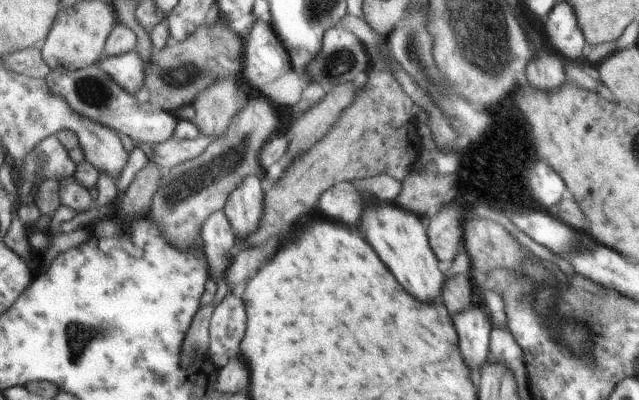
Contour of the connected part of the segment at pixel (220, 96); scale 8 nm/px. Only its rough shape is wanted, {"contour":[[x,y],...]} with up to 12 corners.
{"contour":[[232,77],[194,101],[201,135],[221,138],[241,91]]}

